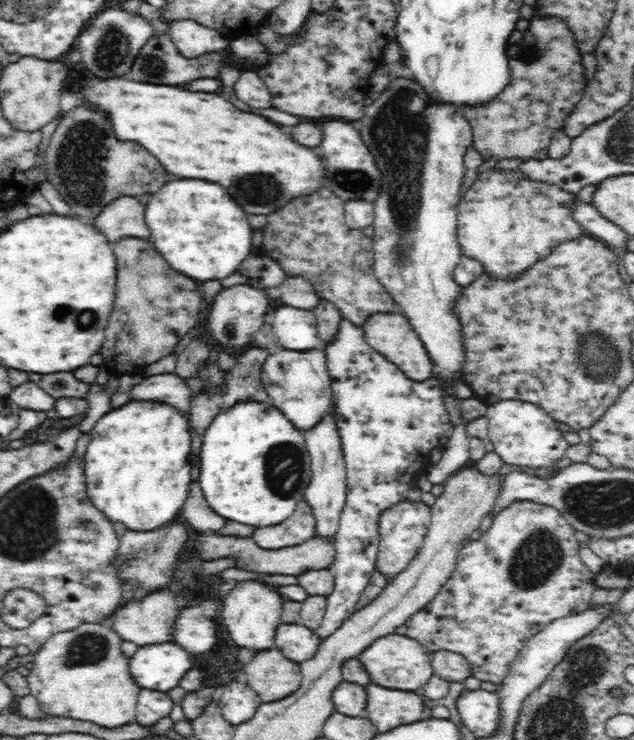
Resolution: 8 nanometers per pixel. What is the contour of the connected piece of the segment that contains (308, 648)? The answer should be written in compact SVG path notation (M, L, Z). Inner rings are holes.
M280 624L275 633L275 646L295 663L304 663L316 654L321 637L312 629L299 624Z

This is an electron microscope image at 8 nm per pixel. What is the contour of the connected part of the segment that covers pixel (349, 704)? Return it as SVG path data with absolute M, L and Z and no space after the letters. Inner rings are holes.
M343 680L333 690L331 699L335 712L354 717L364 715L367 705L367 694L364 686Z

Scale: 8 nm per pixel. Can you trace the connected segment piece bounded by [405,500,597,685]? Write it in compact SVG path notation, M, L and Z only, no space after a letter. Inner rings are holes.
M519 500L510 504L505 511L500 512L496 518L493 518L492 526L481 532L480 538L470 540L470 545L462 548L461 558L457 561L456 570L452 578L444 584L442 590L432 603L428 604L424 611L418 612L406 624L406 636L417 640L424 646L427 652L435 652L436 649L449 649L450 652L456 652L463 656L470 663L471 676L479 680L492 682L495 685L502 684L505 676L509 674L514 660L518 659L520 652L525 648L525 644L544 629L554 620L573 616L586 611L591 606L592 594L597 588L593 579L593 572L581 560L581 544L574 536L574 528L564 519L564 516L556 509L541 503L534 503L531 500Z

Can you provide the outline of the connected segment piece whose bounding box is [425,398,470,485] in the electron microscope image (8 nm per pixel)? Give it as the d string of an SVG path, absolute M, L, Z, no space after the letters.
M446 398L445 407L449 412L451 424L454 427L452 436L442 448L443 453L440 462L436 465L430 465L425 472L428 481L432 485L442 484L442 480L446 480L451 472L456 472L458 468L462 468L470 460L469 436L466 432L466 424L462 420L460 404L454 398Z

